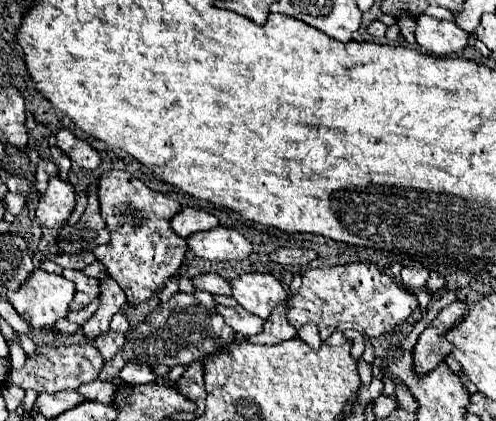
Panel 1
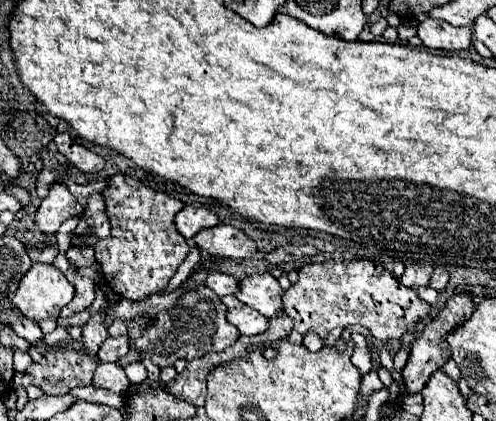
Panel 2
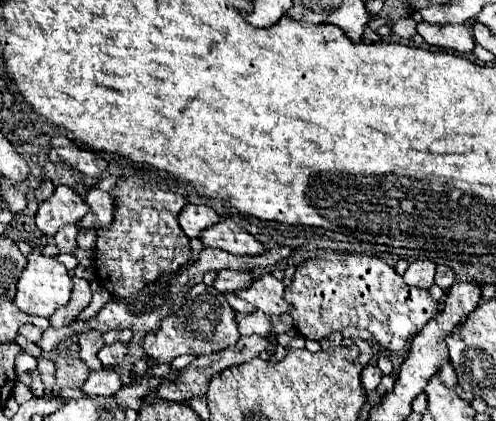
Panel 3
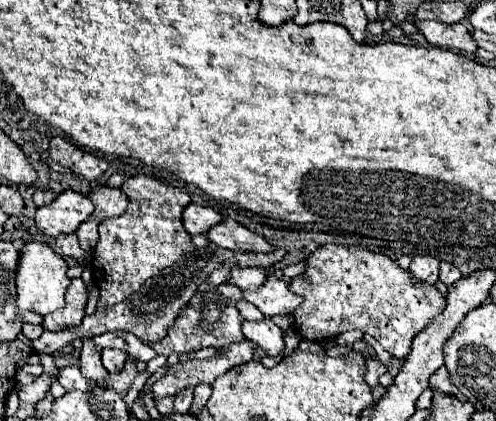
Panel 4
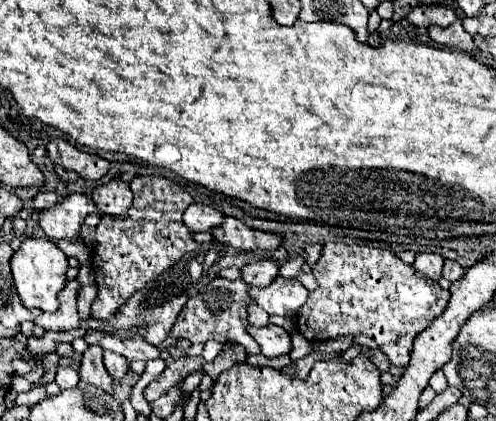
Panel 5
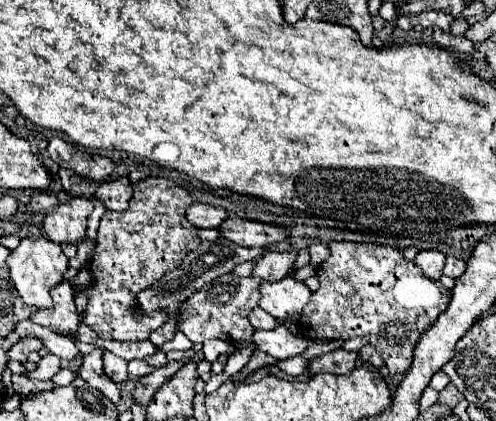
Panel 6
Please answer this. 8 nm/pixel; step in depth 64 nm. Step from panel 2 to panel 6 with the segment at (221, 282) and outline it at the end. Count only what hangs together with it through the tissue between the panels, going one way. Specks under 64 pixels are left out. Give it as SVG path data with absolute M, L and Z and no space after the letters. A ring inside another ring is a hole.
M288 250L288 252L268 252L264 254L260 260L256 260L252 276L264 280L264 282L276 282L282 280L284 276L288 276L288 270L292 266L292 262L296 260L296 252Z

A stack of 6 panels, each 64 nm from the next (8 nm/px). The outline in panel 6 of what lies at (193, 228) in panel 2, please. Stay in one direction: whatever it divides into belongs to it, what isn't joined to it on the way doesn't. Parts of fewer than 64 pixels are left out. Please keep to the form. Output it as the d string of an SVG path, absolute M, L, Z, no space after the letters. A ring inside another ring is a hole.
M194 202L188 212L188 222L196 228L218 228L224 220L226 220L226 210L224 208L214 208L210 204L202 204L202 202Z

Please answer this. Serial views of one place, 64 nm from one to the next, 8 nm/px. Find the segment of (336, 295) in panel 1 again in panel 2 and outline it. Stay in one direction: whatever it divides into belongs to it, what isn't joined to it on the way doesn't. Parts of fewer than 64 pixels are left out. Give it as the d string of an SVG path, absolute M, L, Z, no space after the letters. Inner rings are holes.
M372 260L304 264L298 284L284 292L284 312L294 320L294 330L306 334L310 328L324 338L332 328L360 324L386 344L398 342L406 330L414 330L418 320L428 316L430 304L422 302L416 290L402 286L386 268Z

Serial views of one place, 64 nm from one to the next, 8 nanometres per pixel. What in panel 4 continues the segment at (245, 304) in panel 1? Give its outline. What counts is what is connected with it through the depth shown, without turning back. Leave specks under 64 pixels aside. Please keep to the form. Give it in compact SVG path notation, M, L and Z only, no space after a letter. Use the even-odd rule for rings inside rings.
M274 274L266 276L264 284L258 290L244 290L242 296L244 300L252 302L264 316L292 314L292 310L302 304L302 298L298 294L292 294L288 284Z

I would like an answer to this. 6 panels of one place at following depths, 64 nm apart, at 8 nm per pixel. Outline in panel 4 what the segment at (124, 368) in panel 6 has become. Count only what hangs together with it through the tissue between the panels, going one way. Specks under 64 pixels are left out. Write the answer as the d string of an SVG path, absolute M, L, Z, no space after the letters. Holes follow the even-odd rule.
M114 348L102 350L102 364L110 374L118 374L124 368L124 362L126 362L124 350L114 350Z

